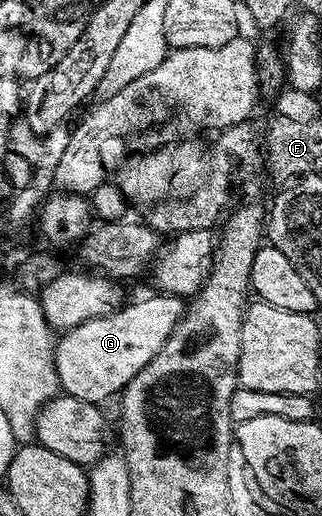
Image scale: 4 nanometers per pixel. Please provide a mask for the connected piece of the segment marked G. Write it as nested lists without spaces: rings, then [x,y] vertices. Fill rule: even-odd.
[[[153,293],[147,299],[138,299],[135,303],[127,302],[118,308],[117,311],[107,315],[97,315],[95,319],[86,319],[80,325],[71,327],[69,331],[63,331],[57,336],[54,344],[54,367],[58,374],[60,388],[65,394],[72,397],[80,397],[89,403],[105,404],[105,399],[117,396],[160,353],[164,341],[172,333],[172,329],[182,318],[184,303],[177,295],[163,295]]]

